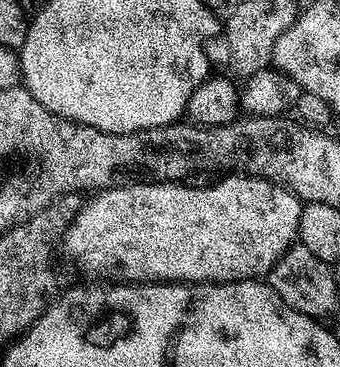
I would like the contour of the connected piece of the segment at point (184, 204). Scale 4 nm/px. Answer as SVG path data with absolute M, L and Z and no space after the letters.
M222 177L219 183L211 187L182 187L186 185L171 185L166 181L153 183L129 183L127 187L110 187L106 191L97 192L82 207L82 212L75 214L70 220L60 247L66 250L66 255L74 259L78 267L86 267L90 275L107 275L107 280L121 281L126 285L145 285L148 283L236 283L243 277L262 277L273 267L282 253L292 245L292 237L298 233L298 216L300 200L297 195L290 194L285 187L275 185L266 179L253 177Z

